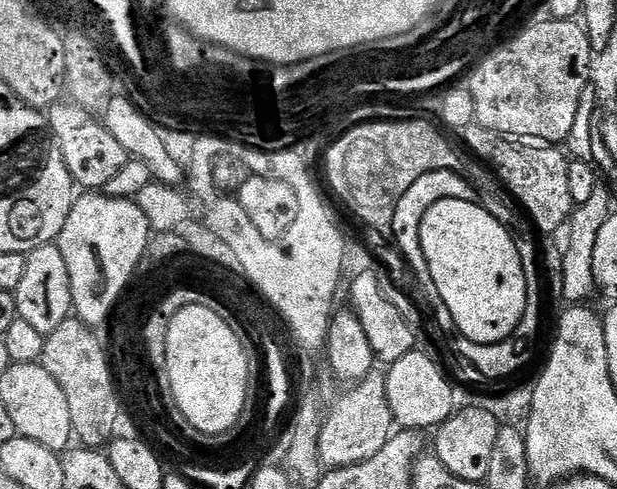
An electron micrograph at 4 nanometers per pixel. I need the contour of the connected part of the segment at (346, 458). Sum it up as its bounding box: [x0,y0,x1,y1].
[319,372,395,468]

